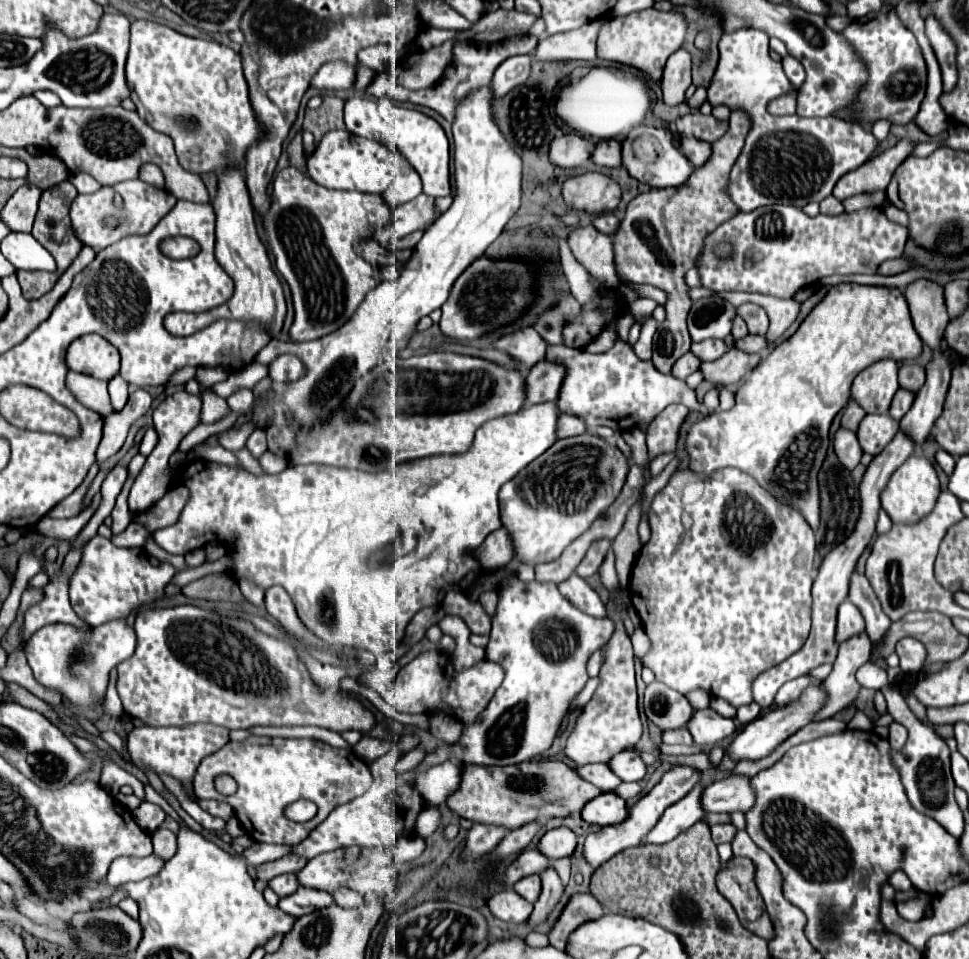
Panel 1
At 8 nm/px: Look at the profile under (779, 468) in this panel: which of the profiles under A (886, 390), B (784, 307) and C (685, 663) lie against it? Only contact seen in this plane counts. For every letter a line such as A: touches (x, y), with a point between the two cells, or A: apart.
A: touches (864, 369)
B: touches (768, 352)
C: touches (759, 485)

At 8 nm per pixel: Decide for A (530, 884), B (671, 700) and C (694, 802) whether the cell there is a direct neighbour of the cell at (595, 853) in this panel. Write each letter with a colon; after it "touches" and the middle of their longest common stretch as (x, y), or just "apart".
A: apart
B: apart
C: touches (665, 810)

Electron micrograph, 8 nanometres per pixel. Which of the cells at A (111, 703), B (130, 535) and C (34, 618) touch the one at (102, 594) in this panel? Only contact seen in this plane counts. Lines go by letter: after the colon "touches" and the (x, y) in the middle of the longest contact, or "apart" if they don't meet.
A: apart
B: touches (125, 548)
C: touches (73, 608)

